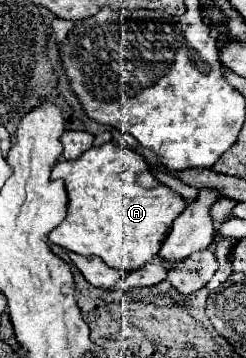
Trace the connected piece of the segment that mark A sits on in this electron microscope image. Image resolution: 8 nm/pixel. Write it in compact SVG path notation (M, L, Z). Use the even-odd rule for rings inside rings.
M105 143L101 147L91 147L85 151L79 159L75 161L65 161L61 159L55 163L51 171L51 179L63 179L65 181L65 191L67 191L67 217L61 221L59 227L55 227L47 237L51 243L77 253L77 255L97 255L101 257L109 267L115 267L123 273L135 271L143 267L151 257L157 255L159 247L167 239L171 225L175 217L185 209L185 199L171 191L169 187L161 185L153 173L149 171L147 163L143 161L141 155L135 151L117 147L115 143Z

